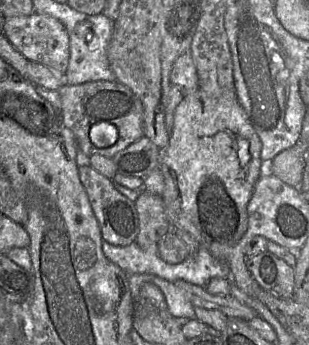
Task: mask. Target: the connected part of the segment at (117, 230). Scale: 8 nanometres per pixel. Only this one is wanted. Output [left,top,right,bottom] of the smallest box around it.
[78,165,139,246]

